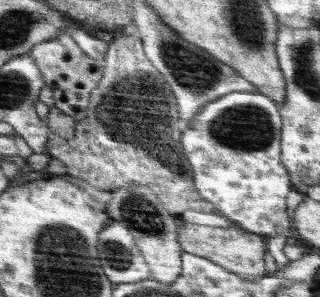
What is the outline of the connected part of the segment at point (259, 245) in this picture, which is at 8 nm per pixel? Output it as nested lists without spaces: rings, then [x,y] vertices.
[[[187,221],[178,227],[177,231],[178,244],[186,253],[208,258],[210,261],[223,266],[224,269],[228,269],[230,273],[236,273],[238,277],[244,277],[244,279],[256,281],[256,279],[266,275],[264,253],[267,250],[267,242],[260,234],[246,231],[238,225],[221,228],[193,224]]]

